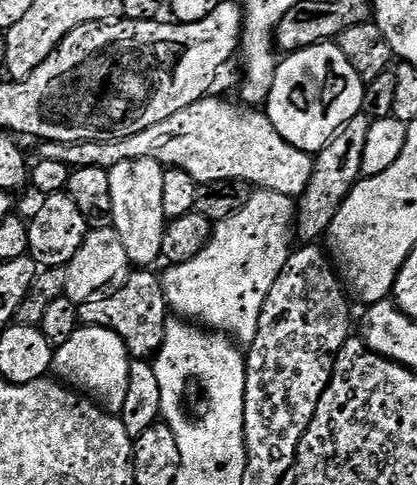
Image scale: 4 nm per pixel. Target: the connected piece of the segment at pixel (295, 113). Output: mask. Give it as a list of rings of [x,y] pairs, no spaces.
[[[319,40],[317,44],[307,44],[304,48],[297,48],[291,53],[288,61],[281,63],[276,70],[273,89],[270,90],[266,101],[268,108],[267,119],[271,127],[277,128],[285,138],[294,142],[307,152],[323,154],[332,148],[334,141],[355,122],[359,116],[364,115],[366,106],[366,90],[358,66],[337,46],[332,40]]]

